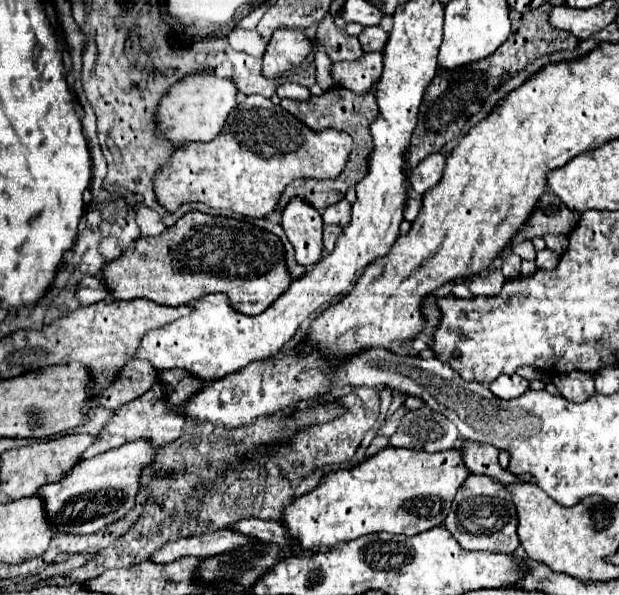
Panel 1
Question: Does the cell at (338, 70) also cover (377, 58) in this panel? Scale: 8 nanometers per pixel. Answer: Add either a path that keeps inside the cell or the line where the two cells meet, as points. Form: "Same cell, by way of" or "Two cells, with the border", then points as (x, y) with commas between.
Same cell, by way of (357, 72)

